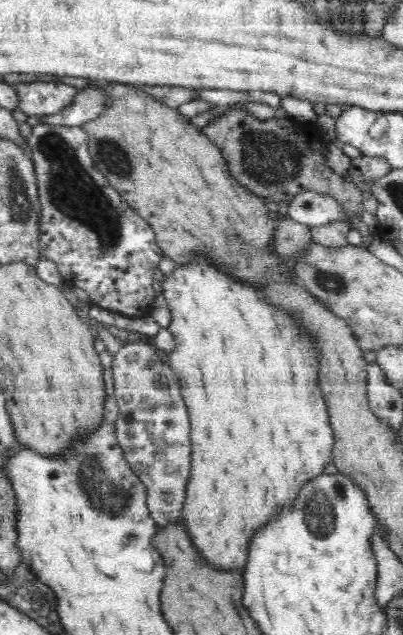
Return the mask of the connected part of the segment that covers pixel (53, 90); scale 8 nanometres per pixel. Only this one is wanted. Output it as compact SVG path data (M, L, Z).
M21 82L17 83L18 108L26 115L47 116L55 114L72 103L77 88L59 82Z

